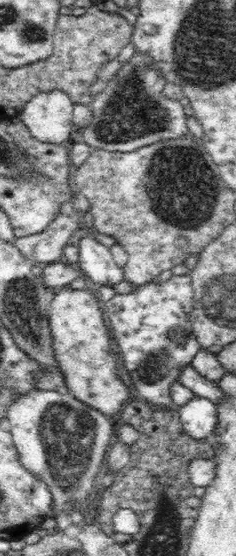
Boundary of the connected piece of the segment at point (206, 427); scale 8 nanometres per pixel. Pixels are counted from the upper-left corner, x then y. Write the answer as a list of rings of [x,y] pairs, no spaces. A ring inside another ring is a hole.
[[[195,396],[189,403],[177,408],[185,434],[195,440],[208,440],[213,445],[218,423],[217,405],[209,399]]]

